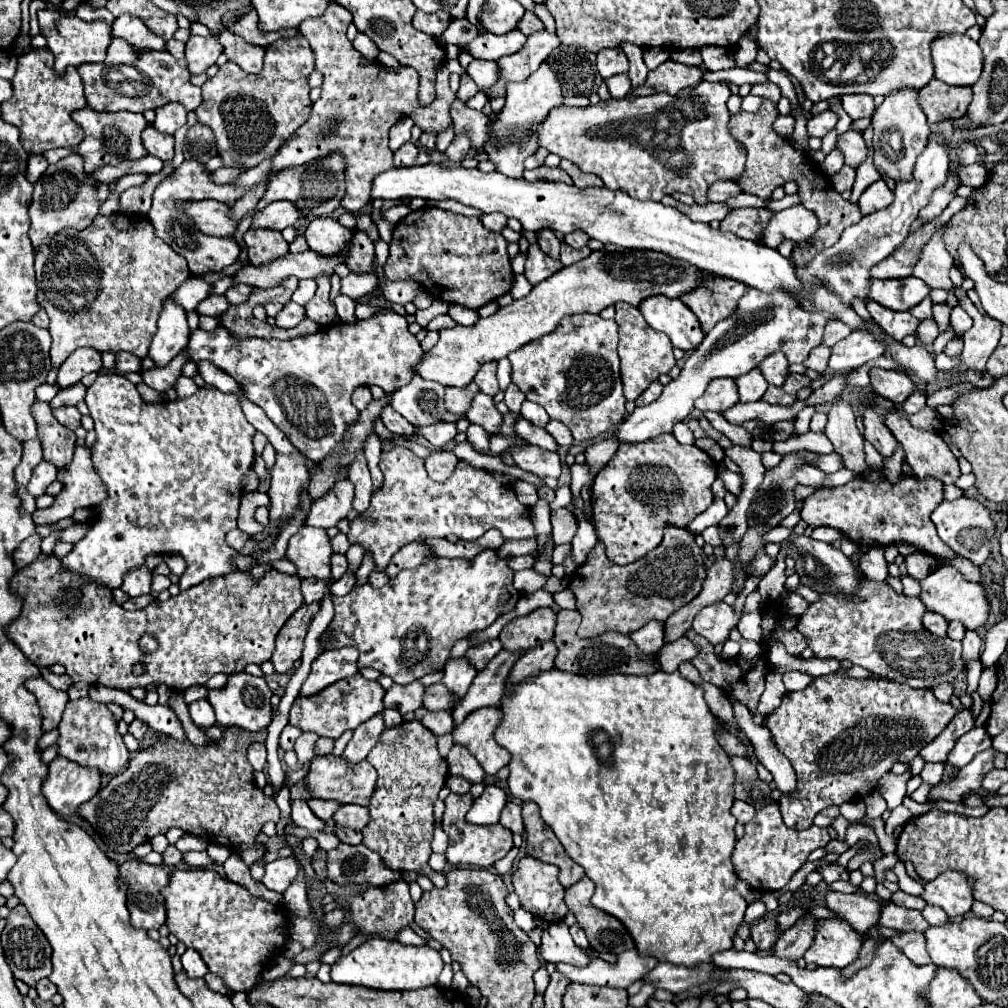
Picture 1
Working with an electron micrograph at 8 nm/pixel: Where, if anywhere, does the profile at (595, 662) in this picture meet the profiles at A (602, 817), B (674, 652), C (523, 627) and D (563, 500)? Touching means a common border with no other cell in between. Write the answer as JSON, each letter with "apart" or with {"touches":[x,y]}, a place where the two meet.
{"A":{"touches":[603,674]},"B":{"touches":[655,664]},"C":{"touches":[555,626]},"D":"apart"}

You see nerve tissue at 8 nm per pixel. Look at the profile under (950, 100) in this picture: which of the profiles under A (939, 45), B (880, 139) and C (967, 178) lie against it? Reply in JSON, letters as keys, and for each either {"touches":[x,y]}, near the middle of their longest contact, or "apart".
{"A":{"touches":[951,85]},"B":{"touches":[922,109]},"C":"apart"}

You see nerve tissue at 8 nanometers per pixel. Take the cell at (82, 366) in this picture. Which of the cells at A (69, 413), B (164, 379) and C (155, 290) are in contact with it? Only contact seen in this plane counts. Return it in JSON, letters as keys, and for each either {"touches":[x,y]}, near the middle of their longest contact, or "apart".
{"A":"apart","B":"apart","C":{"touches":[76,349]}}

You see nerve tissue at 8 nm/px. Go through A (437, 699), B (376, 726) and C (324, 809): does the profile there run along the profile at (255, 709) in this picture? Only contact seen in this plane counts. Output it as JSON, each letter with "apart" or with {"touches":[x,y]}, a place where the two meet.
{"A":"apart","B":"apart","C":"apart"}

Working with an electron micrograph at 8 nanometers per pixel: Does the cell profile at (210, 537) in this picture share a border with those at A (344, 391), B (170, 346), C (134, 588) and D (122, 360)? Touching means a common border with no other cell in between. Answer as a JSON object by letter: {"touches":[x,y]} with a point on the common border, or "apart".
{"A":{"touches":[244,389]},"B":"apart","C":{"touches":[128,573]},"D":{"touches":[112,373]}}

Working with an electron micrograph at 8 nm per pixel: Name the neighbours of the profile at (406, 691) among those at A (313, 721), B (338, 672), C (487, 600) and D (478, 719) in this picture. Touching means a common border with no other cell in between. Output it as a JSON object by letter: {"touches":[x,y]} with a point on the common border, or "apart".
{"A":{"touches":[382,700]},"B":"apart","C":{"touches":[406,683]},"D":"apart"}

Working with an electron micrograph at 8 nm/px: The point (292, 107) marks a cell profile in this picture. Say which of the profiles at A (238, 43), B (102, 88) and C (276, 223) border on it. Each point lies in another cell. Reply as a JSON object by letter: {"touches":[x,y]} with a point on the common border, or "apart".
{"A":{"touches":[244,69]},"B":{"touches":[201,100]},"C":"apart"}

